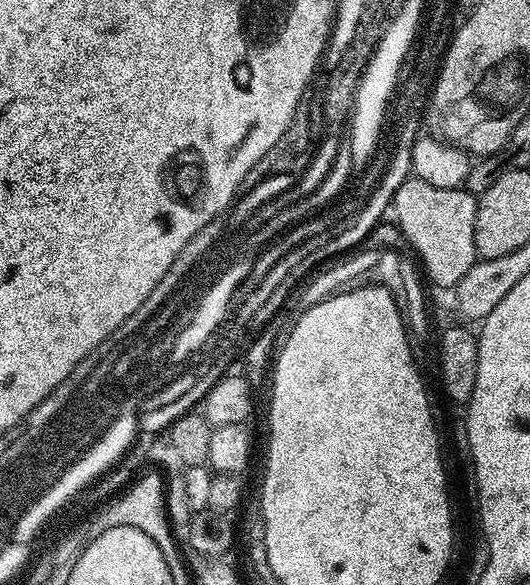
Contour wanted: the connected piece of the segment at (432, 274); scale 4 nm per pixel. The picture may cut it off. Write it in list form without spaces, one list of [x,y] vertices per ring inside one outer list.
[[[411,175],[401,183],[401,187],[397,187],[393,213],[394,209],[393,221],[403,233],[406,244],[410,248],[415,248],[414,256],[421,262],[426,280],[431,280],[435,285],[448,285],[448,287],[458,285],[465,271],[469,271],[469,267],[473,267],[477,260],[476,194],[467,192],[463,187],[457,189],[433,187],[433,183],[425,183],[421,178]]]

